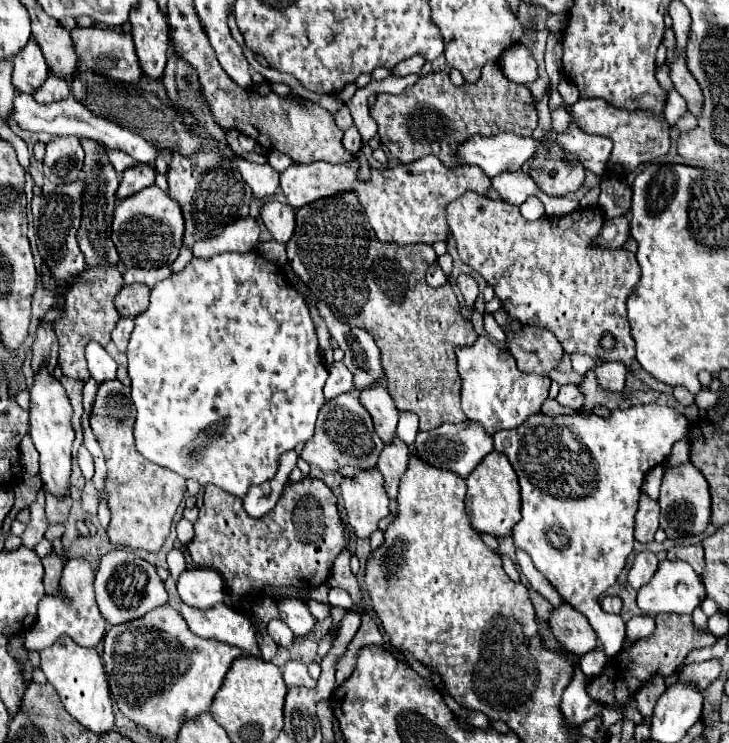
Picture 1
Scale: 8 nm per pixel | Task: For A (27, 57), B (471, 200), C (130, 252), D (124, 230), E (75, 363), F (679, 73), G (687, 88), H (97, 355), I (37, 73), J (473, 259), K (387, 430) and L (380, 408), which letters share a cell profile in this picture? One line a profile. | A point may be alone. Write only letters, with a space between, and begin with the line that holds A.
A I
B J
C D
E
F G
H
K L

